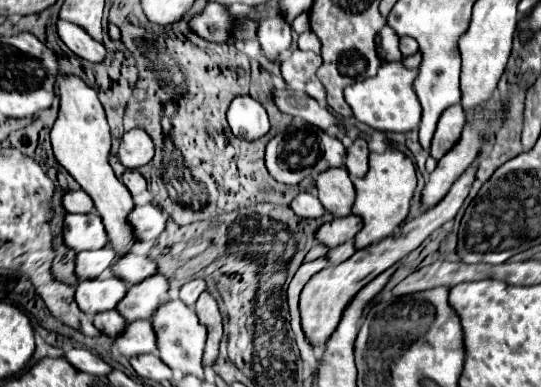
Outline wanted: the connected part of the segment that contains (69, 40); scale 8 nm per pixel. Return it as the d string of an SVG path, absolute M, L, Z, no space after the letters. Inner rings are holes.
M58 20L56 22L58 34L62 38L62 42L80 58L90 60L90 62L102 62L104 60L104 46L94 40L84 28L80 28L78 24L70 24L66 20Z

